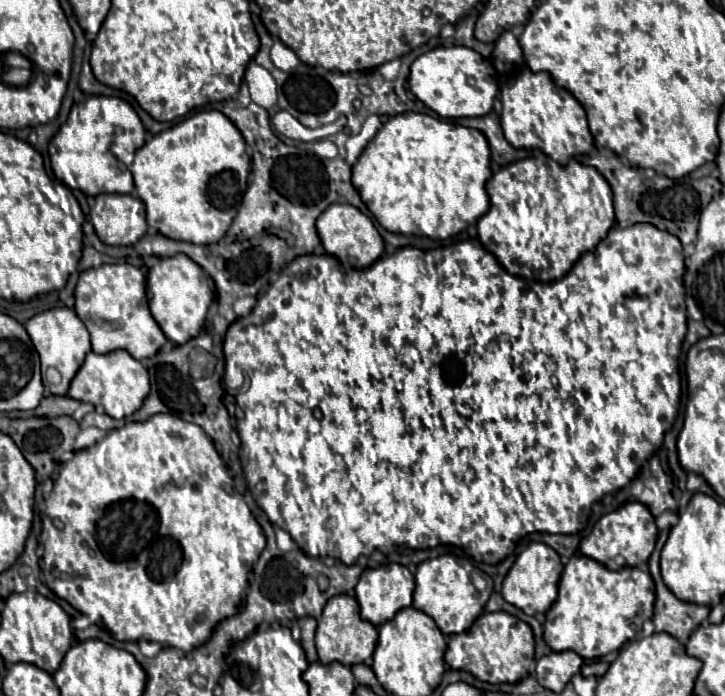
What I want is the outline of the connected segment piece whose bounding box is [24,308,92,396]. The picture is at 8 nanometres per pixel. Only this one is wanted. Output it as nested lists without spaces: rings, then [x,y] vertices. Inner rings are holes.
[[[52,308],[52,310],[44,310],[44,312],[36,314],[34,318],[30,318],[24,324],[24,328],[26,328],[26,332],[28,332],[38,356],[40,356],[42,376],[46,374],[46,368],[50,368],[50,366],[54,366],[62,374],[62,382],[58,386],[48,384],[46,392],[54,394],[54,396],[66,396],[72,378],[76,376],[78,368],[82,366],[86,354],[92,350],[90,348],[90,334],[88,334],[84,322],[70,308]]]

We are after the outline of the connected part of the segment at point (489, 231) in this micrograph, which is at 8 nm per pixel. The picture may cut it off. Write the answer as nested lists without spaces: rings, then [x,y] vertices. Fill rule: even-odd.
[[[546,154],[524,158],[500,168],[488,180],[486,190],[490,208],[478,220],[478,238],[482,246],[496,256],[504,270],[508,270],[508,274],[516,274],[528,280],[552,282],[562,278],[584,252],[594,250],[596,244],[606,238],[614,224],[612,190],[608,182],[596,168],[584,166],[578,160],[570,160],[566,166],[558,166]]]

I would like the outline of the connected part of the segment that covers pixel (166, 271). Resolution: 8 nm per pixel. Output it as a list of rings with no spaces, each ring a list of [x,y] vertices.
[[[186,254],[160,258],[158,264],[154,264],[148,272],[148,298],[150,312],[160,324],[166,338],[176,344],[186,344],[200,334],[208,316],[208,308],[212,304],[208,274]]]

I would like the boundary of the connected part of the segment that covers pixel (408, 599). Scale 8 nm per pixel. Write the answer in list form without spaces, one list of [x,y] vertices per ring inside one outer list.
[[[386,564],[380,568],[368,568],[362,572],[356,584],[356,600],[360,604],[360,616],[374,626],[382,626],[392,620],[394,614],[406,606],[412,606],[414,593],[414,576],[402,564]]]

